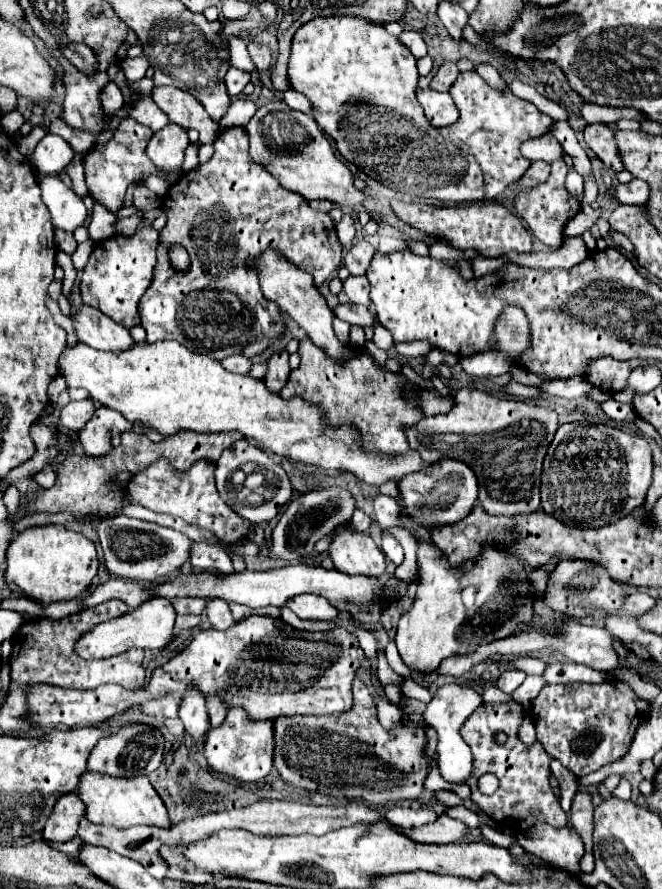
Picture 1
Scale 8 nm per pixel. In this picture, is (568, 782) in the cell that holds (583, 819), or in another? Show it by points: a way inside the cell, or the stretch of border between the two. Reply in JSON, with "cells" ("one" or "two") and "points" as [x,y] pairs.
{"cells":"two","points":[[568,813],[570,813],[571,811],[574,797],[580,792]]}

